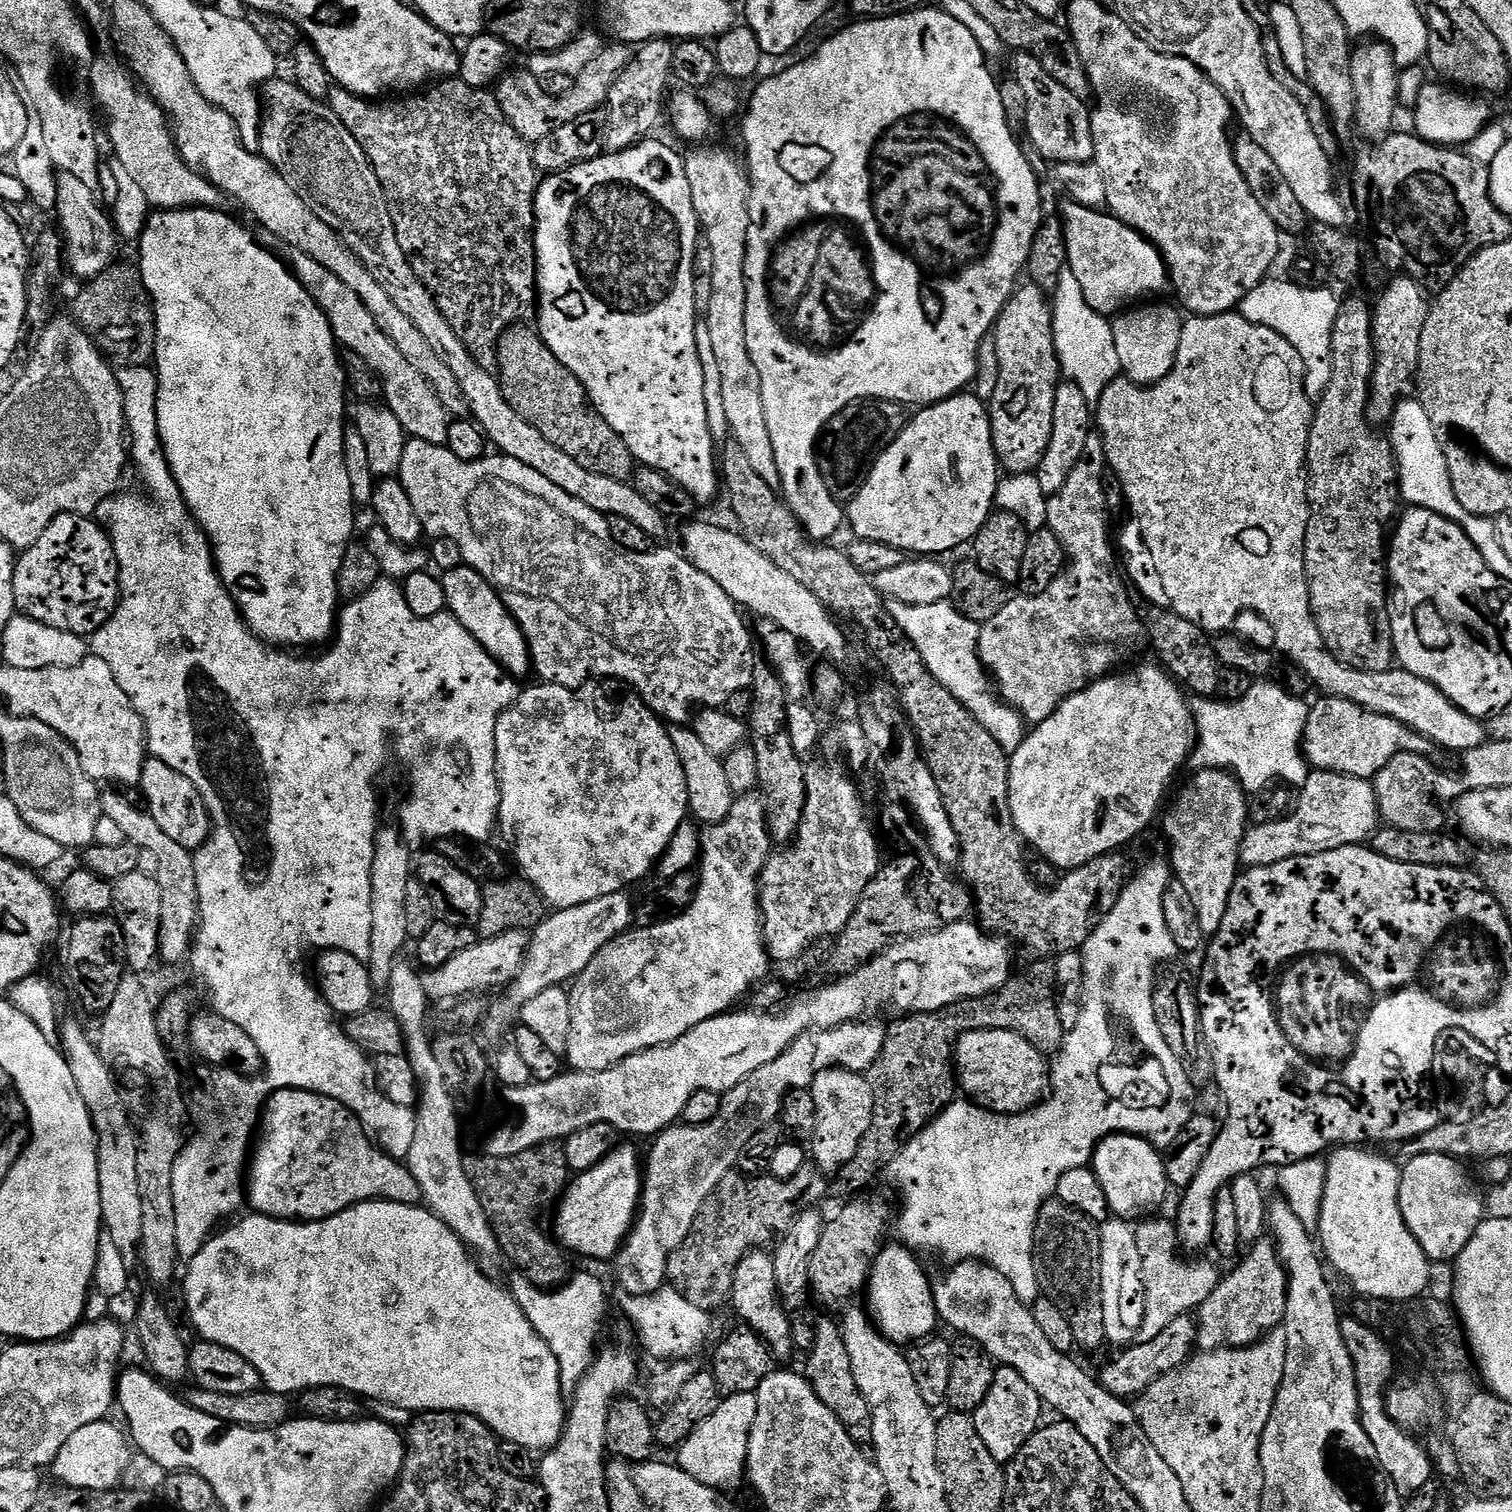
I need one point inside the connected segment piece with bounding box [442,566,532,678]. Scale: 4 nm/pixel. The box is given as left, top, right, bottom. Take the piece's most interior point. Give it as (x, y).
(470, 597)

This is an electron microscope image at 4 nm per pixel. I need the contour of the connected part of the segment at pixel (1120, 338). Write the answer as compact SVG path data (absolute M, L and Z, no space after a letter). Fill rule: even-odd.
M1152 302L1129 307L1111 321L1114 350L1118 350L1121 373L1133 384L1145 386L1156 384L1170 374L1178 354L1178 342L1182 342L1185 322L1185 317L1180 316L1179 307L1176 309L1168 304L1148 303Z

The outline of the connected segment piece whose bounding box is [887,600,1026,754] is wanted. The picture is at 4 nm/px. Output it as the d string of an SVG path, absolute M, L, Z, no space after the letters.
M890 600L887 605L890 618L894 618L906 638L914 642L930 674L934 674L934 678L938 678L938 682L942 682L942 686L946 686L946 690L950 690L950 694L954 694L954 698L958 698L958 702L962 702L962 706L966 706L966 710L970 710L970 714L974 714L974 718L978 718L978 722L982 722L990 734L994 734L994 739L1004 752L1016 752L1026 735L1026 721L994 691L993 681L980 661L978 625L966 618L951 602L910 606L906 602Z

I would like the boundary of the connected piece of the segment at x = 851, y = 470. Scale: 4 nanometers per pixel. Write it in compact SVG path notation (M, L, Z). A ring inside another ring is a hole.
M856 400L834 414L826 438L818 445L818 463L822 478L836 500L847 502L856 497L878 458L902 434L909 419L909 409L896 400Z

